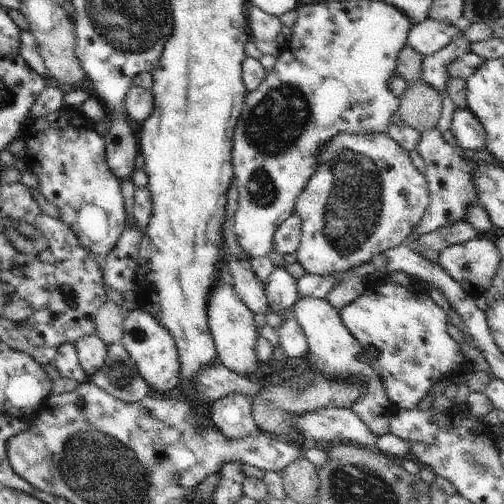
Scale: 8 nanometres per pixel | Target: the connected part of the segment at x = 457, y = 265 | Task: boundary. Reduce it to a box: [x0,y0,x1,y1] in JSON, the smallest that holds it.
[437,236,502,295]

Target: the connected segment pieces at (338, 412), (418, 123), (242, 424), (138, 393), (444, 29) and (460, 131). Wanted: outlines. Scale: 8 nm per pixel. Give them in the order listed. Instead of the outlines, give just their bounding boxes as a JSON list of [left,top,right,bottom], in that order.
[[290,407,379,448],[397,81,442,134],[211,394,258,440],[91,342,151,404],[406,19,462,57],[450,108,486,151]]

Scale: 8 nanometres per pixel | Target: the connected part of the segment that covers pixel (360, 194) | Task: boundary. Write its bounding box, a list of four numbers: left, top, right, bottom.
[294,132,430,276]

